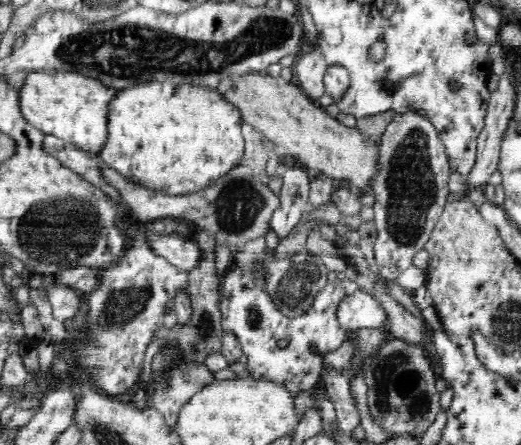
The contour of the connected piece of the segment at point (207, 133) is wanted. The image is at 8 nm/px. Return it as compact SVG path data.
M149 81L119 91L118 97L110 104L110 135L107 146L98 155L136 184L171 196L193 194L211 187L231 169L241 165L245 155L242 127L239 109L217 88Z

